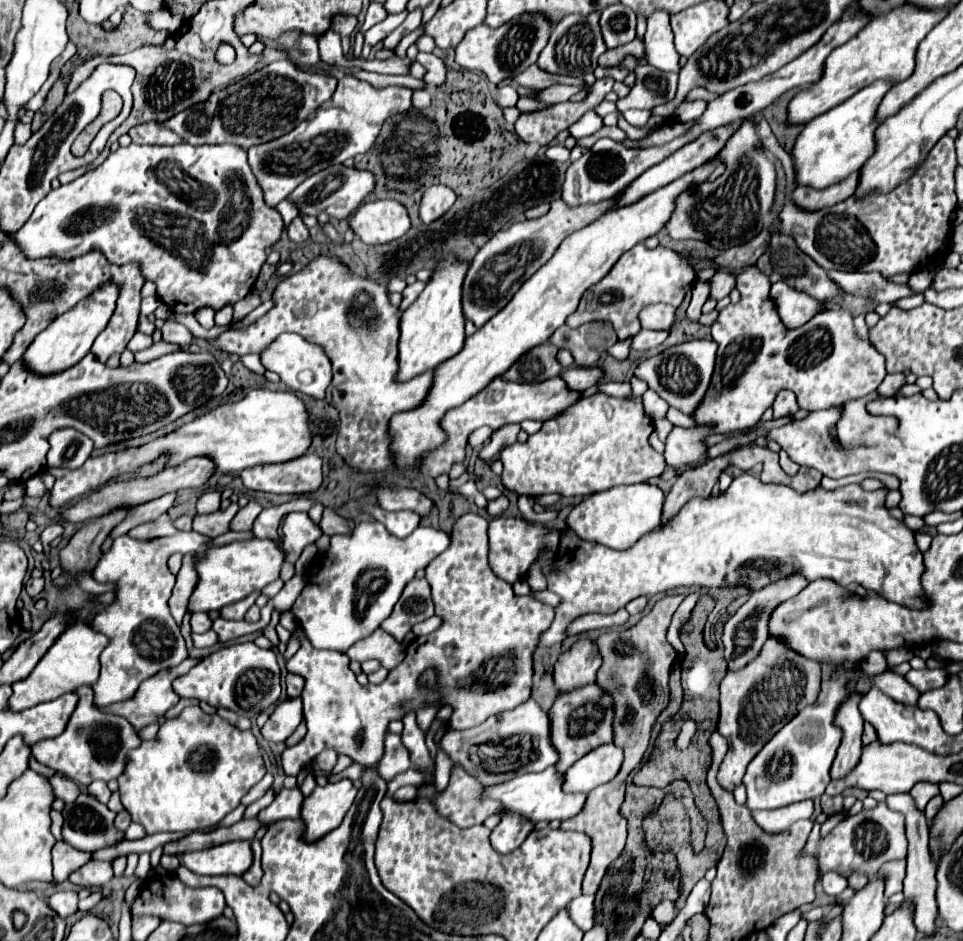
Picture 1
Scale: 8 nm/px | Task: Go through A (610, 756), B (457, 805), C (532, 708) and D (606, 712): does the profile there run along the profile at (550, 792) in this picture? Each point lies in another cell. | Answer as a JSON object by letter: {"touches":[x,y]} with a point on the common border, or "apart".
{"A":{"touches":[571,791]},"B":{"touches":[496,800]},"C":{"touches":[518,775]},"D":{"touches":[559,770]}}

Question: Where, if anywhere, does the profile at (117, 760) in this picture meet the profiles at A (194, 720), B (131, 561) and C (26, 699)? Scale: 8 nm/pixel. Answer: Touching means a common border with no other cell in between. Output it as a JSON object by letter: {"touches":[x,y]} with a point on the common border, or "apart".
{"A":{"touches":[128,758]},"B":{"touches":[93,697]},"C":{"touches":[82,686]}}

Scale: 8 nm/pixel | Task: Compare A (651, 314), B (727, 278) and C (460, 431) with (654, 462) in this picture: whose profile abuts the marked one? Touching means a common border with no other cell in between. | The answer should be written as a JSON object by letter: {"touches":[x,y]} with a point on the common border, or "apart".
{"A":"apart","B":"apart","C":{"touches":[562,412]}}

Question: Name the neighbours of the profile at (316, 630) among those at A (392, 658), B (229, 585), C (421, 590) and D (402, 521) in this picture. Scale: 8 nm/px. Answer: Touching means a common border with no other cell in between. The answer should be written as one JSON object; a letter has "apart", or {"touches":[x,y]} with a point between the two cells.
{"A":{"touches":[363,638]},"B":"apart","C":{"touches":[396,602]},"D":{"touches":[394,534]}}

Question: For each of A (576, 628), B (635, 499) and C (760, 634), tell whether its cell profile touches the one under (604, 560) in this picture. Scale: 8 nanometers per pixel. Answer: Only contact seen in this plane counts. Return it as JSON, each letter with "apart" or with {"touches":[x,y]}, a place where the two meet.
{"A":{"touches":[591,613]},"B":{"touches":[609,546]},"C":{"touches":[783,577]}}

